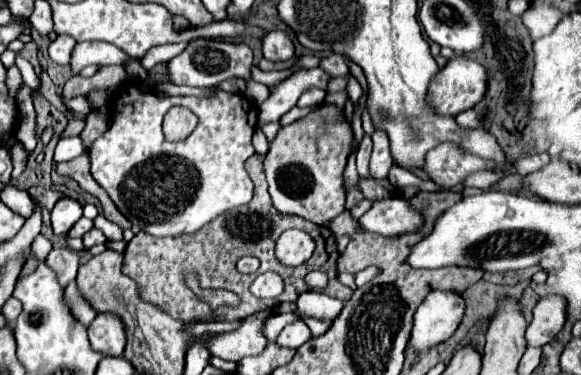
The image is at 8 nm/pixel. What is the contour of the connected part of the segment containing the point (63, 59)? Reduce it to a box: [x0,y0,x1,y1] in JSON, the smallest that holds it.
[48,35,76,65]

